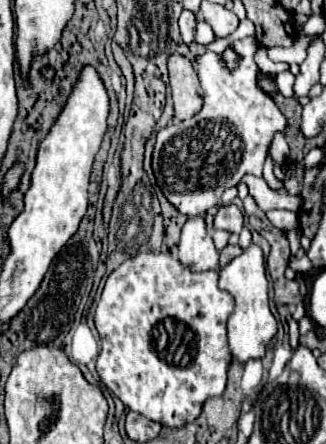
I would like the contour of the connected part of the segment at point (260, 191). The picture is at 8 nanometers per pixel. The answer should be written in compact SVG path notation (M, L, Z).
M244 175L240 179L240 183L246 183L250 189L250 195L256 199L258 207L262 211L268 209L290 209L290 211L298 211L302 199L300 197L290 197L286 191L272 191L264 179L258 179L254 175Z

